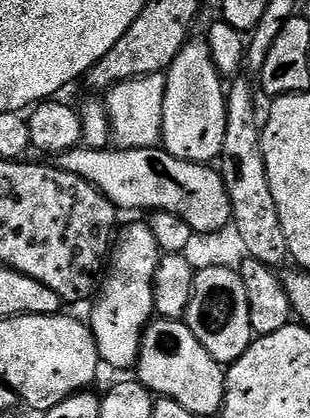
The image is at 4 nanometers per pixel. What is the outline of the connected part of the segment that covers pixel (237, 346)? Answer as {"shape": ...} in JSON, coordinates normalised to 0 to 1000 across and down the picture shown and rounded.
{"shape":[[[674,639],[629,648],[629,687],[610,718],[610,737],[597,754],[603,782],[648,813],[648,833],[687,852],[710,871],[765,864],[810,830],[816,801],[803,775],[803,708],[790,701],[790,670],[777,670],[768,644],[752,639]]]}

